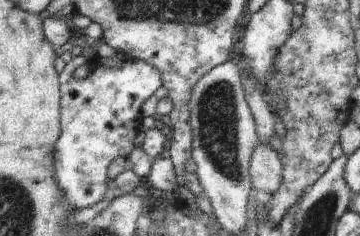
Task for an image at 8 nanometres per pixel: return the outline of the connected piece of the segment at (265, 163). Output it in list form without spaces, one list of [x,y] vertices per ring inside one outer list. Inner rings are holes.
[[[258,145],[250,161],[253,188],[263,197],[274,196],[284,180],[284,166],[277,151],[270,146]]]

